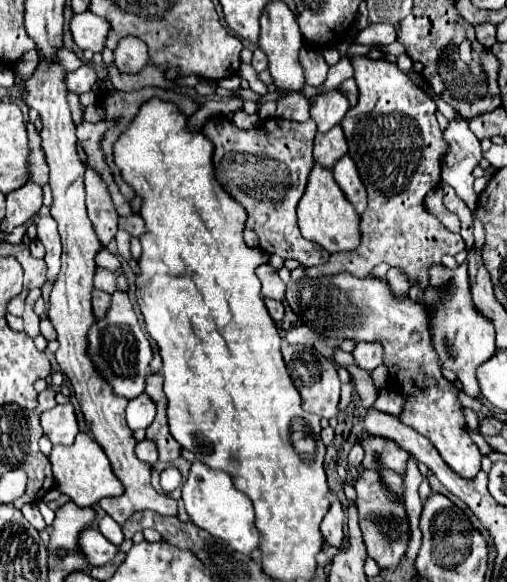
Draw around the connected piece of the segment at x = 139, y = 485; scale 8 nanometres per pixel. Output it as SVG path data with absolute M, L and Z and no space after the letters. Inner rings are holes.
M52 60L52 62L40 62L34 76L26 80L28 90L28 106L38 110L38 114L44 118L42 126L42 148L46 152L46 162L50 166L50 188L52 188L52 208L50 214L58 222L58 232L62 238L62 270L58 274L58 280L50 294L50 308L48 308L48 320L52 322L60 348L56 350L56 362L62 368L62 372L68 376L74 394L78 398L80 410L86 418L86 424L92 432L92 436L98 440L102 450L106 452L108 460L112 462L112 470L116 478L124 484L126 492L120 498L102 498L98 504L100 508L112 516L120 526L136 512L140 510L152 510L162 516L178 516L176 500L170 496L158 494L150 484L150 466L142 460L138 460L134 448L136 438L132 436L132 430L128 428L124 420L124 408L128 400L118 398L112 394L112 388L98 376L94 370L92 360L86 354L86 332L92 326L94 314L90 304L90 294L94 290L92 278L94 278L94 256L100 250L100 242L96 238L96 232L88 220L86 204L84 204L84 172L86 166L80 162L76 154L76 134L74 134L74 122L70 116L70 108L66 102L66 86L64 86L66 72Z

